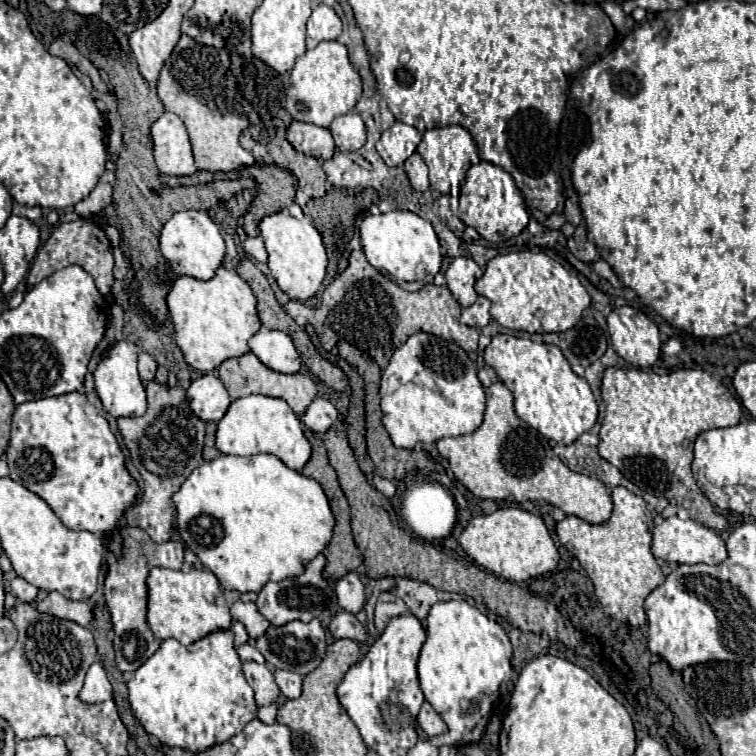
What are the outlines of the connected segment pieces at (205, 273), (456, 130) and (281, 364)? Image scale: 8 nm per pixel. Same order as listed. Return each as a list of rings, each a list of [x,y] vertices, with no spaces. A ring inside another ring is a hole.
[[[204,210],[176,212],[160,232],[160,252],[170,262],[178,276],[192,276],[198,280],[210,280],[224,258],[224,238],[218,226]]]
[[[444,126],[426,130],[416,152],[422,156],[430,170],[430,188],[438,190],[442,195],[448,194],[453,197],[459,197],[468,168],[480,162],[476,142],[470,136],[470,132],[462,126]]]
[[[260,328],[250,338],[250,350],[264,366],[274,372],[296,374],[300,370],[300,354],[296,352],[292,338],[286,332]]]

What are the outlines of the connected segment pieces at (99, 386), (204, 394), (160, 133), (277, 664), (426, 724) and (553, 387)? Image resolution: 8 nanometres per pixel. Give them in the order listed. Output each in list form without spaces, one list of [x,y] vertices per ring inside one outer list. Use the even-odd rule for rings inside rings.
[[[120,340],[120,342],[112,344],[112,348],[106,352],[102,362],[94,370],[94,392],[98,394],[104,410],[108,414],[112,414],[114,418],[140,416],[146,410],[146,392],[144,392],[144,386],[138,378],[136,360],[138,360],[136,344]]]
[[[212,372],[192,382],[186,390],[186,398],[188,398],[190,410],[204,422],[208,420],[218,422],[230,406],[230,396],[224,390],[224,384]]]
[[[164,112],[152,124],[150,132],[152,132],[152,140],[154,140],[154,160],[156,160],[156,166],[162,174],[190,176],[198,170],[194,160],[192,160],[192,148],[190,148],[190,140],[188,140],[188,134],[186,134],[186,126],[174,112]]]
[[[316,618],[310,622],[292,620],[284,626],[278,626],[278,628],[270,626],[266,630],[266,634],[256,640],[256,648],[266,658],[266,662],[272,664],[274,668],[284,668],[284,670],[306,676],[322,662],[322,658],[326,654],[326,634],[324,634],[320,620],[316,620]]]
[[[424,702],[422,710],[418,714],[418,724],[428,736],[438,736],[438,734],[444,734],[448,730],[446,722],[440,718],[440,714],[428,702]]]
[[[496,334],[484,350],[484,362],[496,370],[498,378],[514,394],[514,410],[516,410],[518,418],[522,422],[526,422],[528,426],[536,428],[546,438],[552,438],[558,444],[572,444],[580,434],[588,432],[596,424],[598,404],[594,400],[594,394],[592,394],[588,382],[572,372],[568,360],[562,356],[558,346],[538,344],[528,338],[516,338],[510,334]]]

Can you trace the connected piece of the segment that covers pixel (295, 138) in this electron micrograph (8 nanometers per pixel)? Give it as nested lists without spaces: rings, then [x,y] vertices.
[[[292,122],[288,128],[288,142],[302,154],[316,160],[330,160],[334,154],[334,140],[328,128],[316,124]]]

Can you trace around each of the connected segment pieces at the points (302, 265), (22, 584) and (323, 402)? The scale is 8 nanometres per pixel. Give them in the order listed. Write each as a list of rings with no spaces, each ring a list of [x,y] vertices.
[[[293,203],[288,209],[290,214],[288,214],[288,210],[280,210],[280,212],[276,212],[276,214],[264,216],[258,228],[260,228],[260,236],[262,236],[262,240],[264,240],[264,246],[266,246],[266,250],[268,250],[270,274],[274,276],[274,280],[278,282],[278,286],[280,286],[292,300],[308,300],[308,298],[312,298],[312,296],[318,292],[318,288],[322,286],[322,280],[324,280],[324,276],[326,276],[326,264],[328,264],[328,260],[326,260],[326,250],[324,250],[324,244],[322,244],[322,236],[320,236],[320,232],[314,228],[314,224],[312,224],[310,220],[301,220],[302,218],[298,218],[298,216],[293,216],[294,218],[292,218],[292,210],[290,210],[290,208],[292,208],[294,204],[297,203]]]
[[[14,578],[10,582],[10,588],[12,588],[12,594],[22,602],[34,602],[38,596],[38,588],[28,584],[24,578]]]
[[[314,398],[306,412],[300,416],[302,424],[306,424],[306,428],[318,434],[324,434],[336,422],[336,418],[338,410],[326,398]]]

